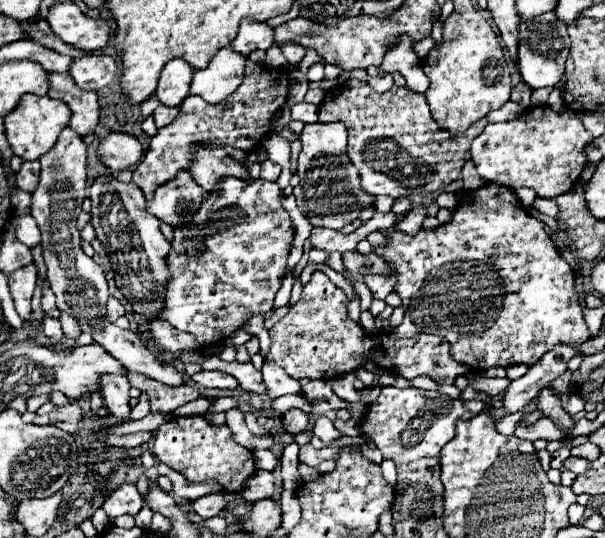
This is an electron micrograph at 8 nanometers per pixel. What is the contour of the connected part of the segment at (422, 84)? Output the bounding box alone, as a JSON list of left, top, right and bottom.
[381,37,429,93]

